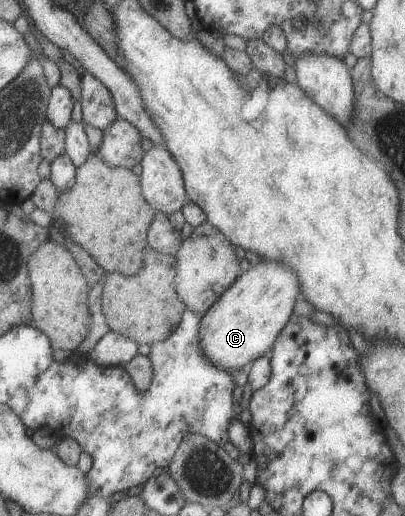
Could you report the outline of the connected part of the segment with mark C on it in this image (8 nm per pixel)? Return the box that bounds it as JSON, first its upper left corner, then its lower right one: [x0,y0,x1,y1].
[198,259,299,372]

